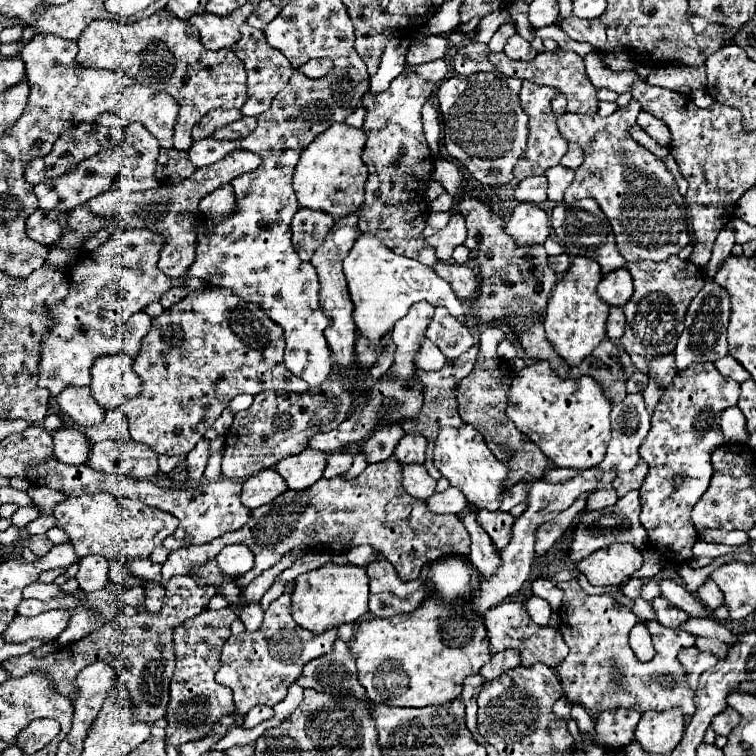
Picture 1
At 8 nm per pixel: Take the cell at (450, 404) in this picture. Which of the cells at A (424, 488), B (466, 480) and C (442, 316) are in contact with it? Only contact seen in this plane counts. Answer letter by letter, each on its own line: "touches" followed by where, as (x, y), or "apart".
A: touches (428, 473)
B: touches (433, 445)
C: touches (461, 354)

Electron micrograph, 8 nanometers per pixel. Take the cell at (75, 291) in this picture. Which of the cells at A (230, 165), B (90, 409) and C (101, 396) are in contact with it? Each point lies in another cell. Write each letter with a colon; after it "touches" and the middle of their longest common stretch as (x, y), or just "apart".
A: touches (148, 230)
B: touches (72, 386)
C: touches (94, 362)

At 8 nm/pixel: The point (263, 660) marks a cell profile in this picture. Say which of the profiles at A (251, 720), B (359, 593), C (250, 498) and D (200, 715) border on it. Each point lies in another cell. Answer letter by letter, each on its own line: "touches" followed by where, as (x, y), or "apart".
A: touches (256, 705)
B: touches (300, 624)
C: apart
D: touches (219, 682)

